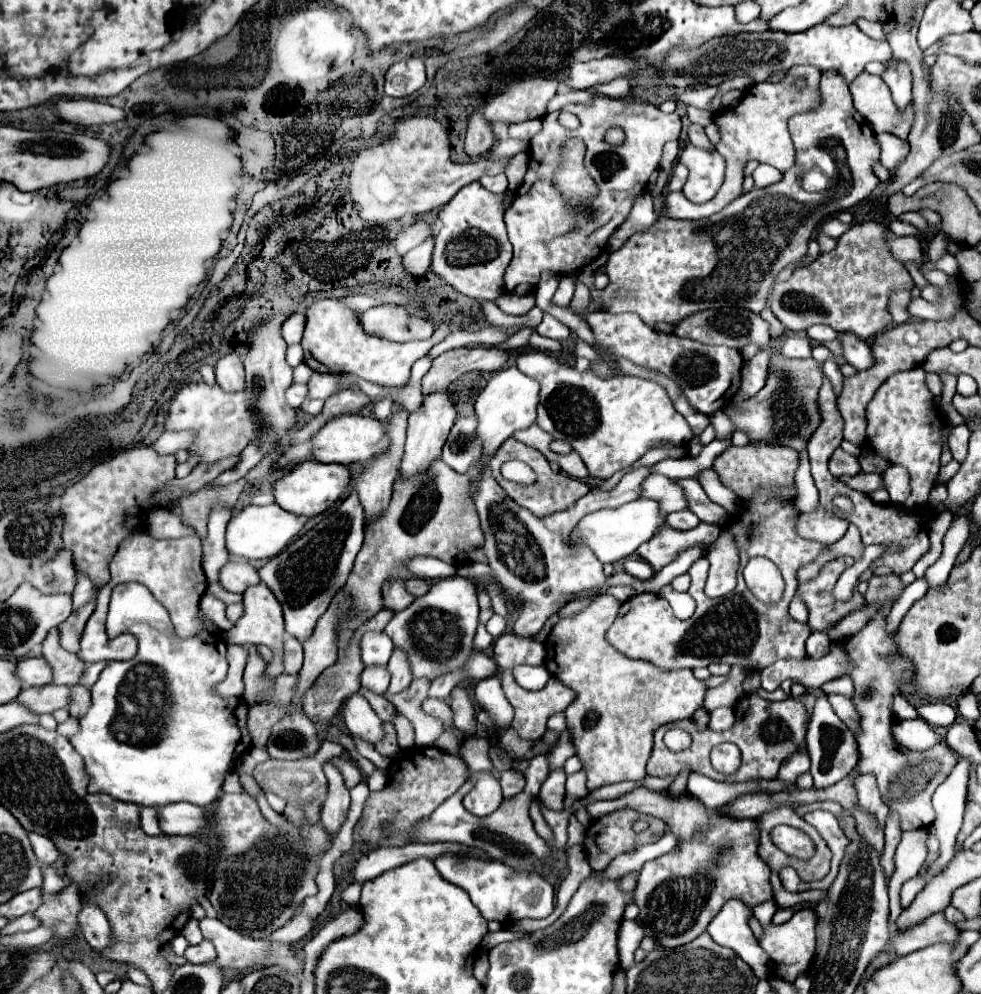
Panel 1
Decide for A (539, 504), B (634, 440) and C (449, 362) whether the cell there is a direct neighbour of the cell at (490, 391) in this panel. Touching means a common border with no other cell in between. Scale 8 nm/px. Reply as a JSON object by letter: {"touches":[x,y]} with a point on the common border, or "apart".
{"A":{"touches":[497,449]},"B":{"touches":[539,385]},"C":{"touches":[502,368]}}

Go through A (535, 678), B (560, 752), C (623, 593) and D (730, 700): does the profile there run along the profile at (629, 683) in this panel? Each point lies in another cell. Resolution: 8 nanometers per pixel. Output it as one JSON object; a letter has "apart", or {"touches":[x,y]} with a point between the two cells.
{"A":{"touches":[547,669]},"B":{"touches":[571,740]},"C":{"touches":[612,596]},"D":{"touches":[705,697]}}

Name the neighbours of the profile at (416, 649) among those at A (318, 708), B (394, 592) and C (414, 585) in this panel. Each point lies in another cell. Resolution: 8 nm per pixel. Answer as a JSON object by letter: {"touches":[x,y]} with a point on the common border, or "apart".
{"A":{"touches":[389,621]},"B":{"touches":[407,606]},"C":{"touches":[426,593]}}

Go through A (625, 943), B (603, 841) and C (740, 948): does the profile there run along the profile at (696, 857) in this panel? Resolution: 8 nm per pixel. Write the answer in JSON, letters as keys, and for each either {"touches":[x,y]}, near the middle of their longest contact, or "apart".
{"A":{"touches":[643,925]},"B":{"touches":[637,813]},"C":{"touches":[723,904]}}

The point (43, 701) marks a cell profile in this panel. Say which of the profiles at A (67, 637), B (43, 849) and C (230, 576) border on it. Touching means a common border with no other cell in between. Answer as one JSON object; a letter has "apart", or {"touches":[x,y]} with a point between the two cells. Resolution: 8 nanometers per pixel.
{"A":"apart","B":"apart","C":"apart"}

